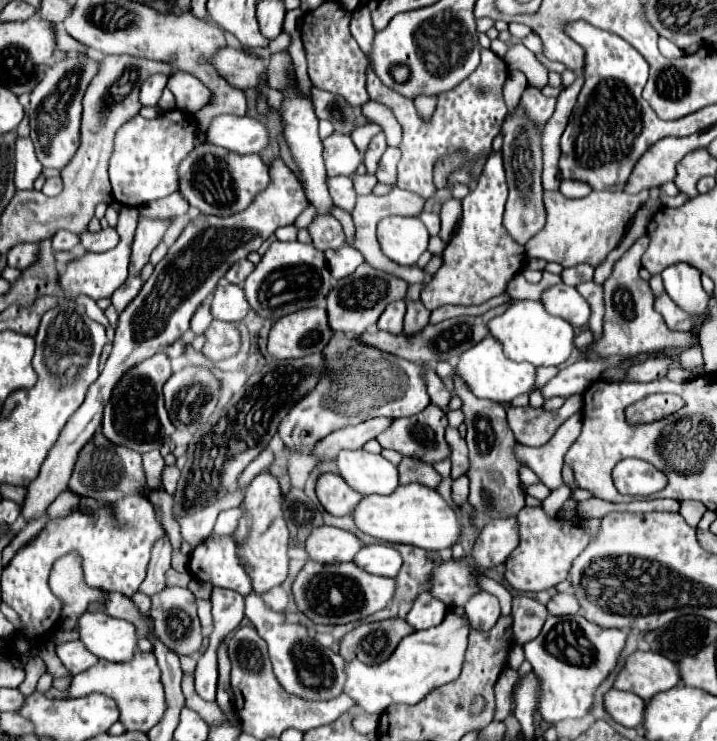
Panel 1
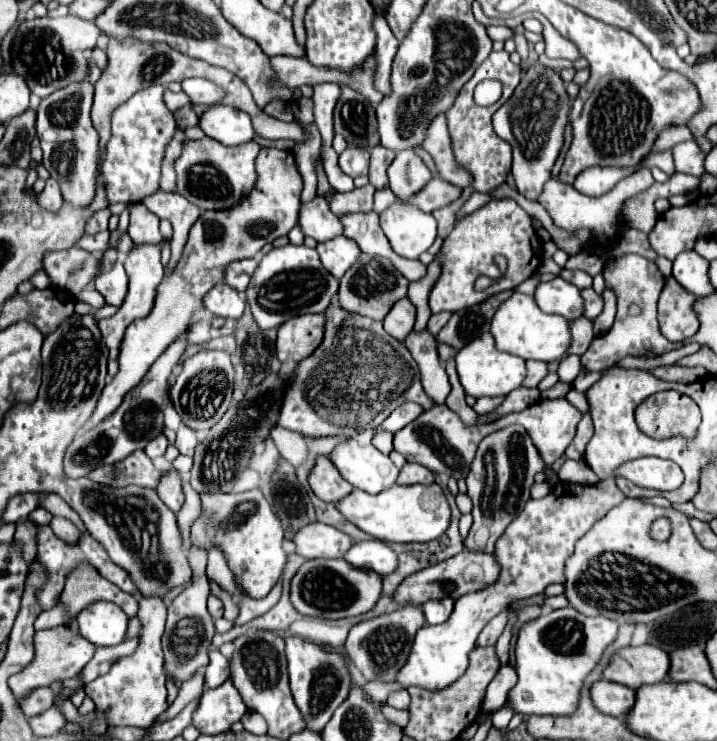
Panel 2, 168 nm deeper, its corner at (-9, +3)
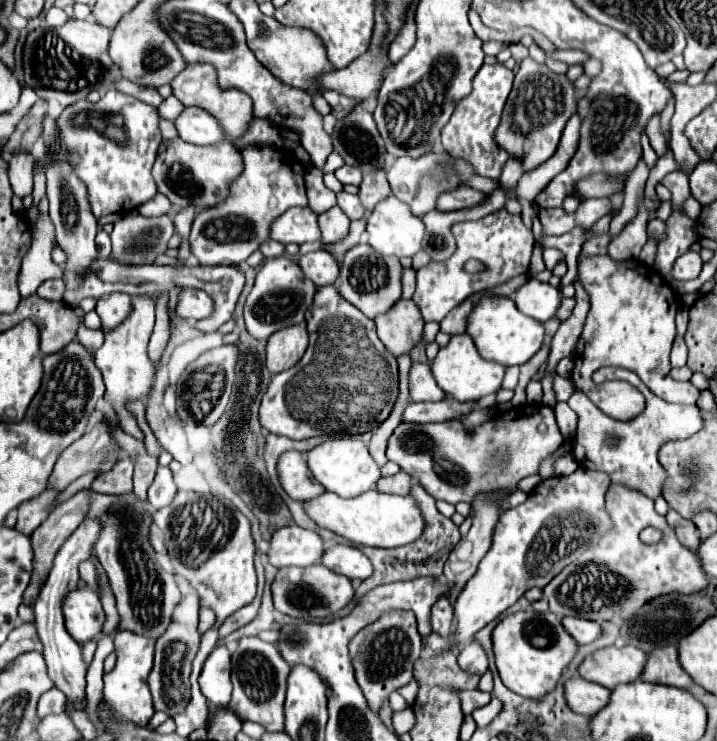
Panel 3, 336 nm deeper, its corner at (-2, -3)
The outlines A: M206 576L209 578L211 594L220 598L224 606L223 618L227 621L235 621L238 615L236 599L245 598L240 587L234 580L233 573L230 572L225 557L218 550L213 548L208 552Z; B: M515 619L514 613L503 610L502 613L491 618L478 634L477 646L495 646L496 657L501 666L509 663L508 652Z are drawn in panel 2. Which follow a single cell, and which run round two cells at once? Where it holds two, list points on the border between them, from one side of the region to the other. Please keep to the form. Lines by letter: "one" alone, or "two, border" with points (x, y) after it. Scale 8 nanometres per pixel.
A: two, border (209, 578), (214, 579), (235, 599)
B: two, border (511, 612), (503, 629), (495, 645)

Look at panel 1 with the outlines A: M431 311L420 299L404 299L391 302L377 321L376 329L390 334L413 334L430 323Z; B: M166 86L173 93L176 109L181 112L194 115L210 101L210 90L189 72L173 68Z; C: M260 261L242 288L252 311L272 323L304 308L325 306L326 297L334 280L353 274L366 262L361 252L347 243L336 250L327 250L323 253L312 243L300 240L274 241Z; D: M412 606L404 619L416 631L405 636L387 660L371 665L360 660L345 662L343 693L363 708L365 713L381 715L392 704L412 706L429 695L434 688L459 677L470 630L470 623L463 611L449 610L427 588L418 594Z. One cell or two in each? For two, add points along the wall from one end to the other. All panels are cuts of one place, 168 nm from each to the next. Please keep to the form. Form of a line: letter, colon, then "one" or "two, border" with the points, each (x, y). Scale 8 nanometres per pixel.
A: two, border (404, 299), (405, 312), (402, 331)
B: one
C: two, border (324, 253), (328, 271), (333, 280)
D: two, border (448, 609), (443, 619), (437, 625), (416, 630)

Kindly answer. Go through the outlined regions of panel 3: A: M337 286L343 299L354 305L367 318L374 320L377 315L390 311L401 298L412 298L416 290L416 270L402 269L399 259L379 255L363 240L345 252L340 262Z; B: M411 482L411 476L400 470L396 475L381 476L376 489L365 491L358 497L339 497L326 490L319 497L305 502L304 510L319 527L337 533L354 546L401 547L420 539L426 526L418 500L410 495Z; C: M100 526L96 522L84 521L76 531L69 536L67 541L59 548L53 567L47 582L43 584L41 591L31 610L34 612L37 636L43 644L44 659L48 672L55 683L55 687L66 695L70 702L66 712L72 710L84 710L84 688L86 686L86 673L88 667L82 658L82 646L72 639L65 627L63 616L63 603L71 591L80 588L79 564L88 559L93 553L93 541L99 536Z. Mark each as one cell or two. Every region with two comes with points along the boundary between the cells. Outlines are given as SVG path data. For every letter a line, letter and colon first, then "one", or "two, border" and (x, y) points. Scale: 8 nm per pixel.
A: two, border (403, 269), (401, 271), (402, 297)
B: two, border (375, 489), (392, 494), (409, 494)
C: one

